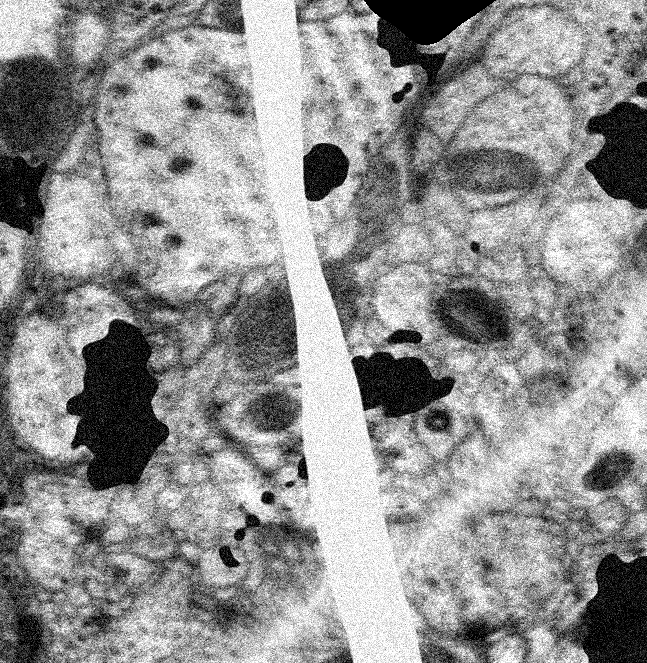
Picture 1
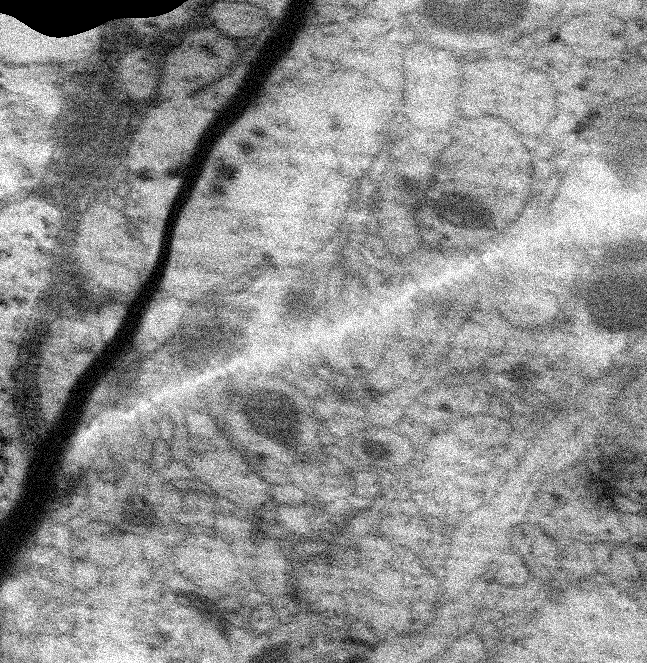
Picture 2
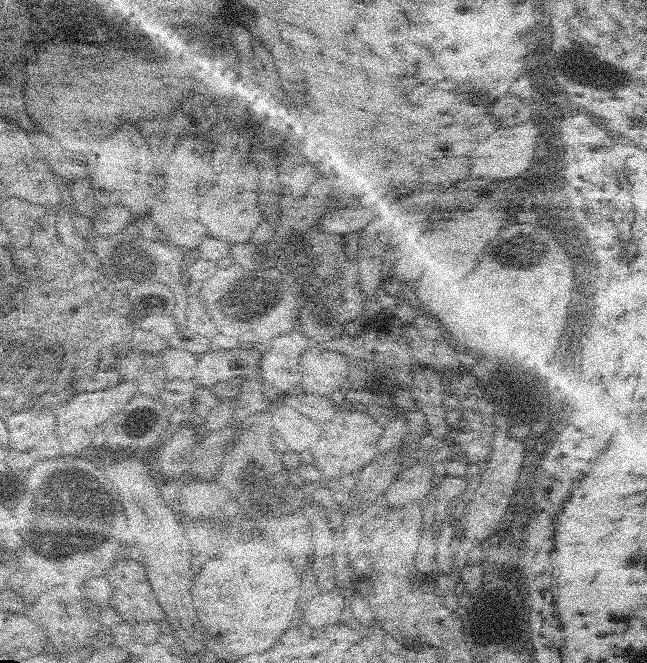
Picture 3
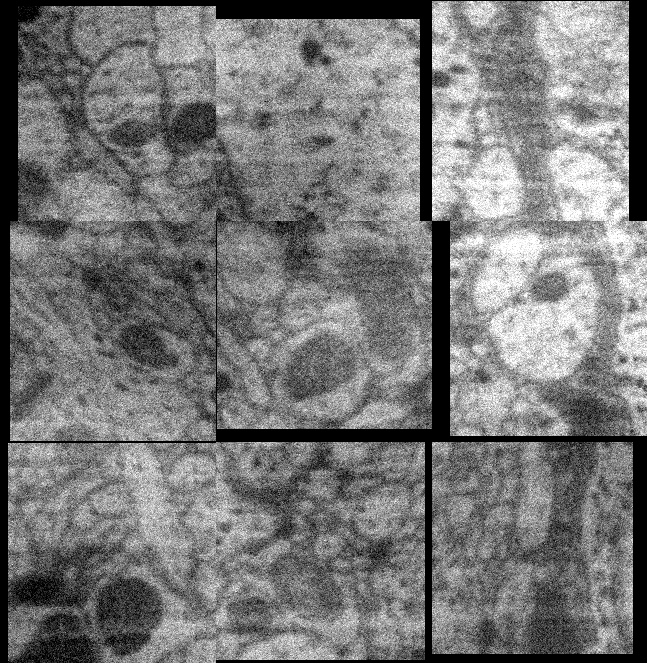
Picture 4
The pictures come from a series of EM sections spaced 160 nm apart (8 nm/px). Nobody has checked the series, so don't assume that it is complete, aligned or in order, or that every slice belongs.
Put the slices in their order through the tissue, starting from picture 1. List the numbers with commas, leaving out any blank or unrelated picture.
1, 2, 4, 3

